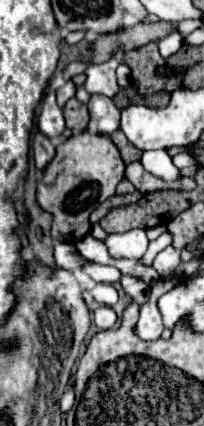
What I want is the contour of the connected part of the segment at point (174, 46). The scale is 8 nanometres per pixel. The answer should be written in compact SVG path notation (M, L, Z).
M173 30L173 32L169 32L163 40L159 40L159 42L157 42L159 52L161 52L161 56L163 56L163 58L167 58L167 56L175 54L175 52L181 48L181 44L183 44L183 38L181 38L175 30Z

